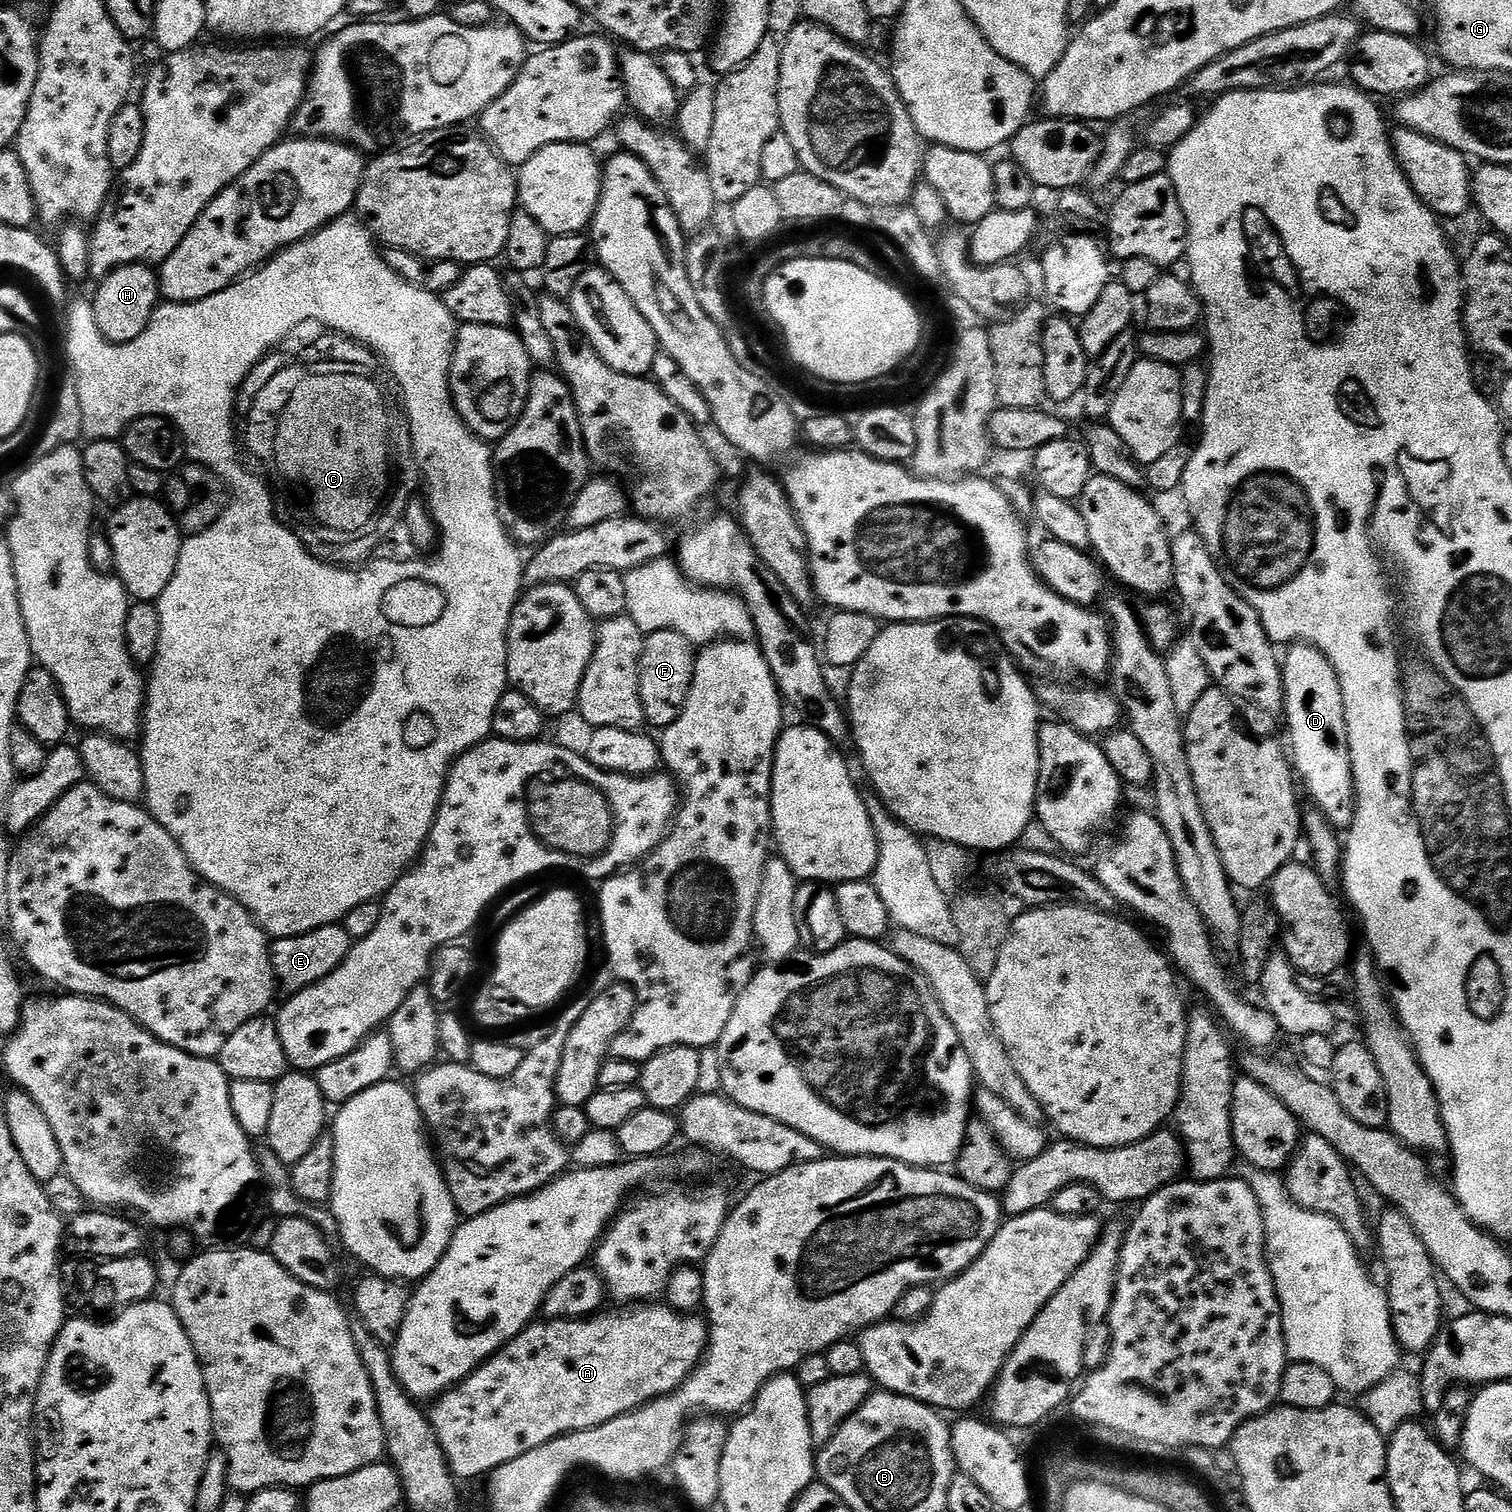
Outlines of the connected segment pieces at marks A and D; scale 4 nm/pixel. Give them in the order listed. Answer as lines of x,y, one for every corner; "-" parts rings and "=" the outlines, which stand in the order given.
636,1302
631,1306
617,1307
615,1310
617,1312
604,1310
599,1314
578,1320
537,1319
521,1330
509,1344
502,1346
502,1350
497,1352
495,1356
491,1356
485,1364
475,1368
464,1381
455,1384
446,1392
440,1393
438,1399
431,1405
433,1408
432,1412
430,1411
430,1419
432,1428
440,1440
448,1466
457,1481
476,1480
479,1476
484,1475
487,1477
506,1462
550,1442
555,1436
565,1436
567,1432
581,1432
587,1428
605,1424
622,1414
633,1412
635,1408
648,1404
660,1396
669,1396
670,1393
684,1385
684,1380
699,1366
700,1360
708,1348
708,1324
705,1317
700,1314
681,1315
681,1313
675,1312
673,1308
660,1302
=
1296,642
1287,649
1288,653
1282,656
1282,671
1284,674
1284,706
1282,716
1288,719
1288,740
1292,743
1292,752
1290,748
1290,763
1294,769
1295,775
1298,777
1299,783
1308,791
1308,796
1313,800
1315,811
1320,812
1337,830
1347,830
1352,827
1352,819
1356,813
1354,807
1356,803
1356,787
1354,786
1354,778
1352,777
1352,759
1350,758
1350,750
1348,749
1348,727
1346,726
1346,714
1344,713
1344,699
1342,698
1342,686
1338,682
1338,674
1334,670
1334,666
1330,666
1330,662
1326,658
1326,654
1322,654
1316,648
1311,648
1303,642

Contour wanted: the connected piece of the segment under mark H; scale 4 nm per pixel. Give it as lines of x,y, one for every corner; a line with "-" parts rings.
123,264
122,267
115,268
110,275
103,277
97,284
100,285
96,288
96,297
91,297
90,303
98,330
111,344
134,342
134,338
138,338
138,334
142,334
142,330
146,330
154,310
161,303
160,281
157,273
146,264

